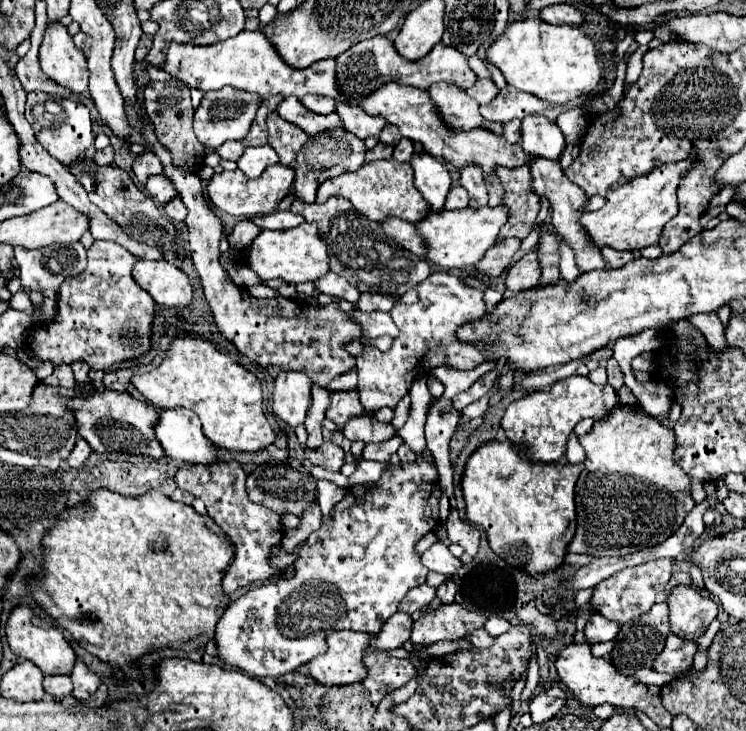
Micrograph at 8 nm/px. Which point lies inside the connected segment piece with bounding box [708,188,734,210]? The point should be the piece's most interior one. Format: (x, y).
(725, 195)

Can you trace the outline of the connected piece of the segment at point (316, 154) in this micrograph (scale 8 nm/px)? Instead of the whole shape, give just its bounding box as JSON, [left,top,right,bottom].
[292,128,366,202]

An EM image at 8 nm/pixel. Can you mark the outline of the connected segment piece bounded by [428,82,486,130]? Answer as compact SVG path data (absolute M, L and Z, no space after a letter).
M438 82L436 86L430 86L428 92L434 98L444 120L454 130L472 130L476 126L486 126L486 120L478 112L478 102L460 90L460 86L452 86L452 82Z

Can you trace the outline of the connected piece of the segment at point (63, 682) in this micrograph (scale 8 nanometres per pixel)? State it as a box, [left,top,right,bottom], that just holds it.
[44,676,72,696]

